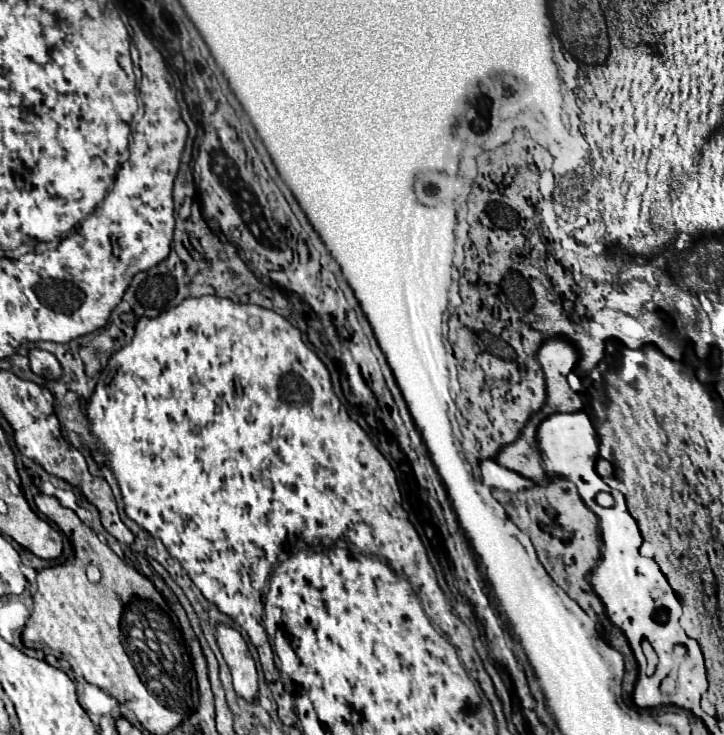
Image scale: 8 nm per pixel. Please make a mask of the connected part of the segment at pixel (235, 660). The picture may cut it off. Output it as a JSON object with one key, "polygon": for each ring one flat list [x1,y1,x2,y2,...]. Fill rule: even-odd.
{"polygon":[[218,623,216,641,232,671,236,693,246,701,254,701,254,697,258,695,258,673,242,635,234,627,226,623]]}

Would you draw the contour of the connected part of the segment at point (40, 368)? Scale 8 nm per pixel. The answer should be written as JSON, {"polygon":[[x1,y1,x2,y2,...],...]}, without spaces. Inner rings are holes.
{"polygon":[[30,349,28,353,30,357,30,367,36,375,42,375,46,379,58,379,60,377,60,363,58,359,48,353,48,351,42,351,42,349]]}

